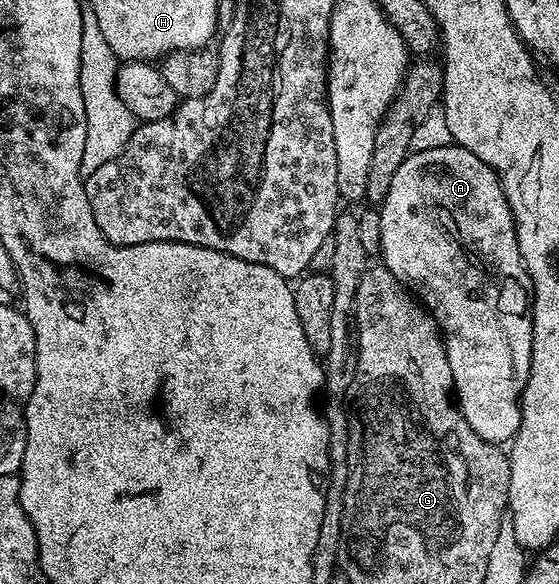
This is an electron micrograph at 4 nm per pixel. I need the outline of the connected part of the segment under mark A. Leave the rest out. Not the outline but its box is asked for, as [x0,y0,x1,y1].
[378,144,533,446]

